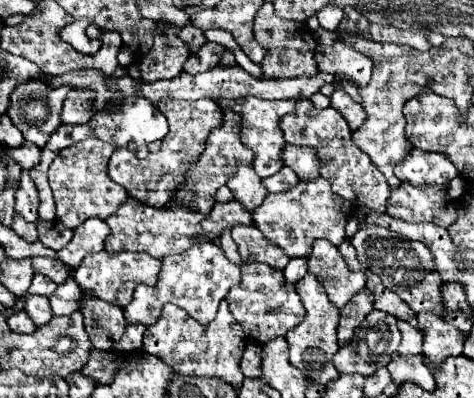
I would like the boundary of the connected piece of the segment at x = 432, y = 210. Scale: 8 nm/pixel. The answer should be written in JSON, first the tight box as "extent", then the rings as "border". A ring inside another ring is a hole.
{"extent":[385,183,457,227],"border":[[[401,183],[397,189],[391,189],[385,213],[407,223],[429,221],[439,227],[449,227],[457,219],[453,199],[439,185]]]}

